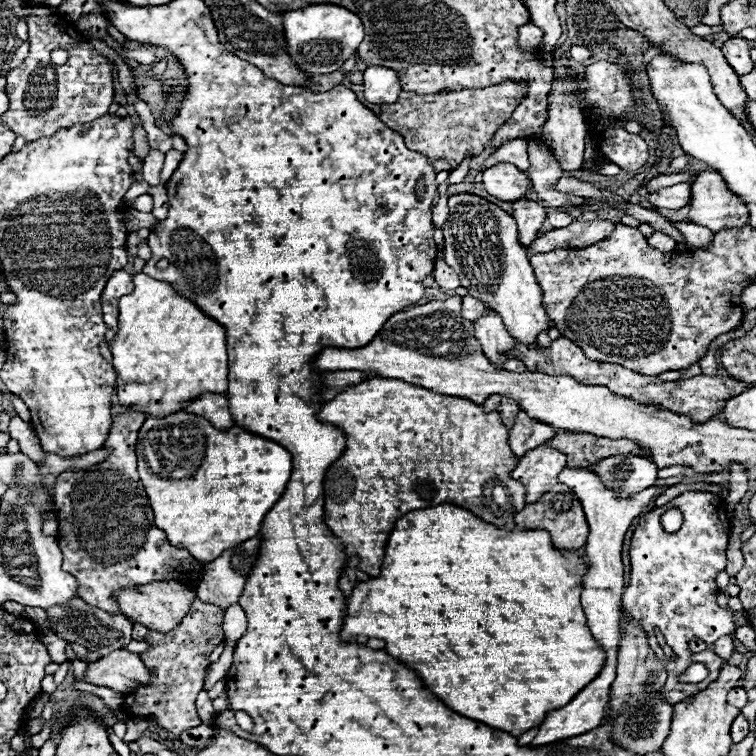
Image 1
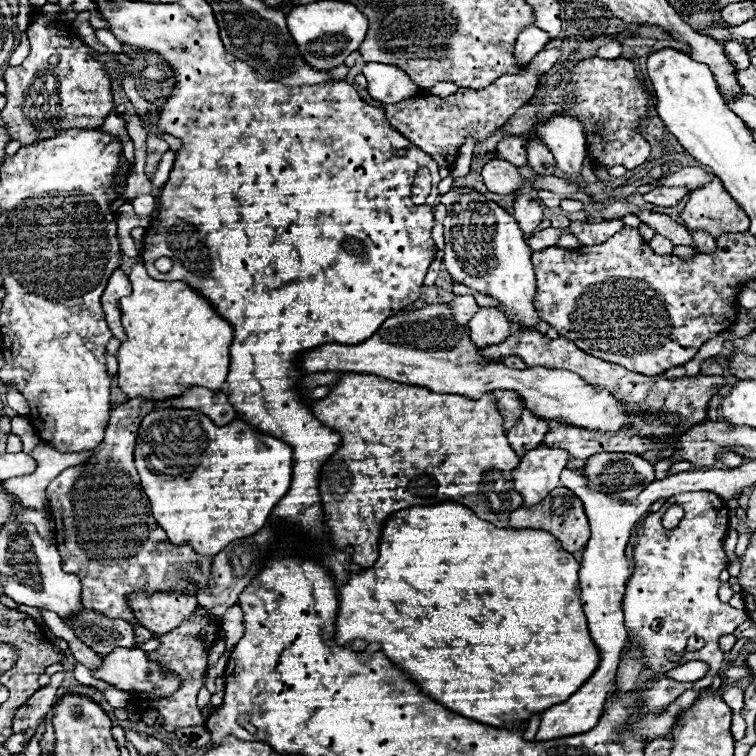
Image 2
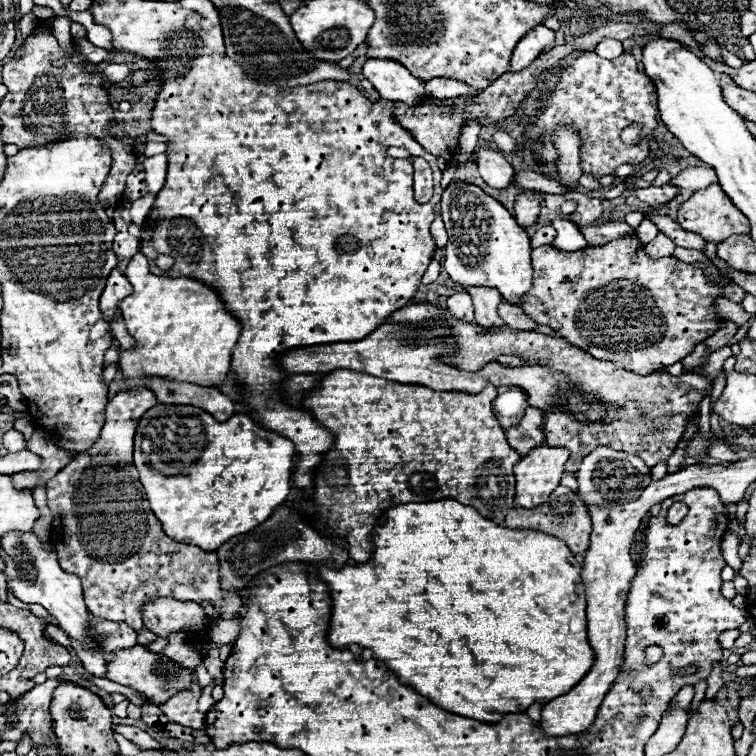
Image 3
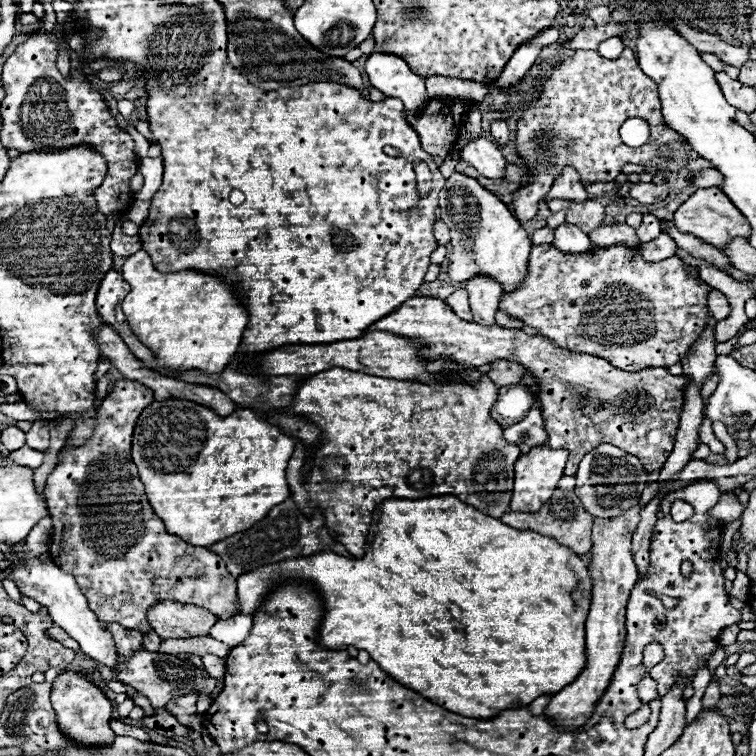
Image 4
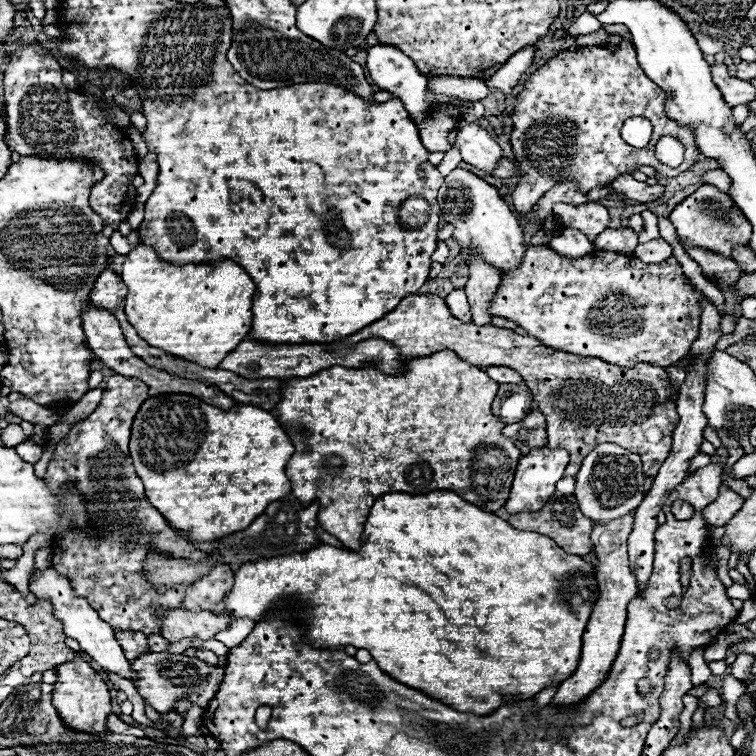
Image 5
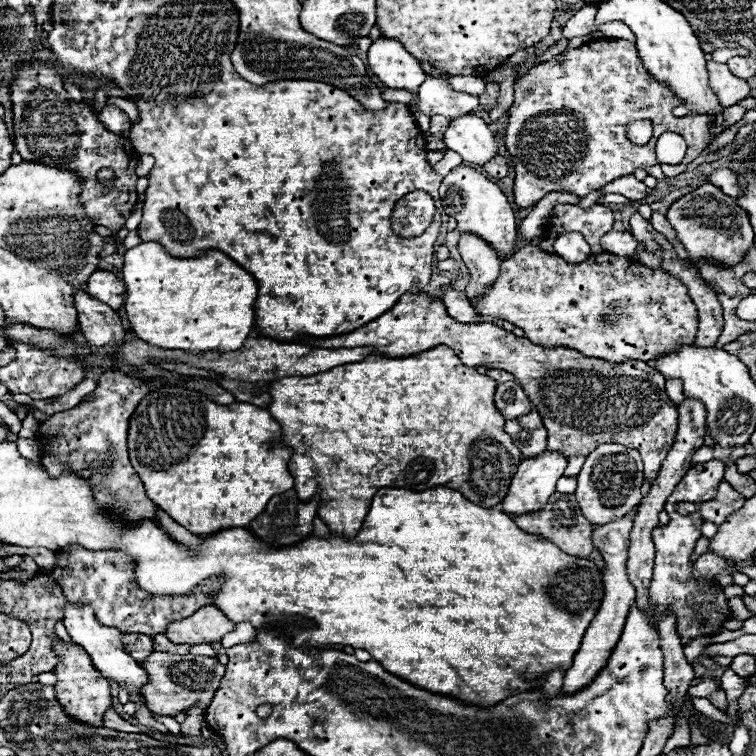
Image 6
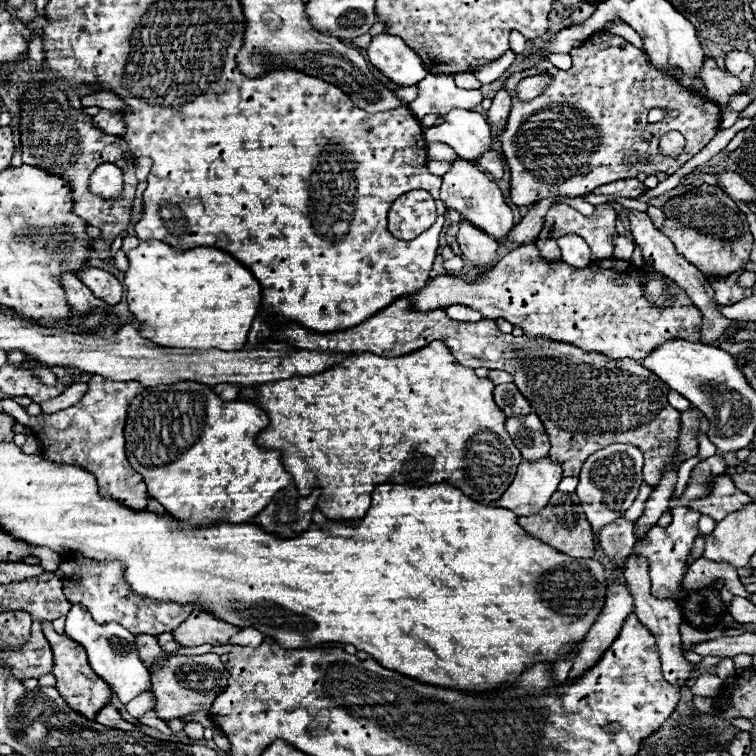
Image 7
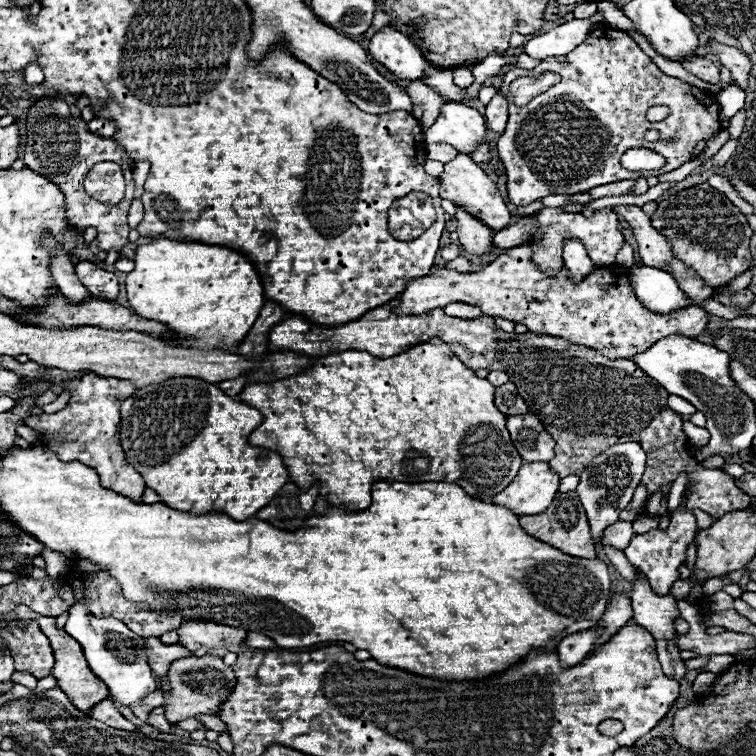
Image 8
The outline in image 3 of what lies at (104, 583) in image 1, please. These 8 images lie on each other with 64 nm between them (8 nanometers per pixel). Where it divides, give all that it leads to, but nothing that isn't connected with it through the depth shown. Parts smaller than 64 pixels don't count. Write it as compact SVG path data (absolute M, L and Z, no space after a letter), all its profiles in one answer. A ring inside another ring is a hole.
M130 388L118 392L106 402L106 420L98 440L88 450L72 456L72 460L46 482L48 508L54 514L52 546L62 570L72 572L80 578L86 606L96 618L124 622L134 630L142 630L142 604L154 598L168 596L178 600L192 600L198 604L210 602L220 612L222 620L230 620L240 612L242 598L240 592L224 590L220 586L220 560L216 552L206 552L198 546L176 542L164 534L160 520L150 510L144 488L138 480L138 470L132 464L132 442L138 420L142 418L142 412L146 412L146 408L152 408L154 404L156 396L148 388ZM198 580L202 580L202 588L194 588Z

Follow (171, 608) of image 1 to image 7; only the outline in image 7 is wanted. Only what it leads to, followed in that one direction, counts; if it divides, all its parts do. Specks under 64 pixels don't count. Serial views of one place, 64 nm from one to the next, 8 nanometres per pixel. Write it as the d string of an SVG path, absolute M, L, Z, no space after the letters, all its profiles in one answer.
M192 612L172 634L180 646L202 646L202 644L228 644L228 640L238 634L242 628L234 628L232 624L222 624L214 620L208 612Z

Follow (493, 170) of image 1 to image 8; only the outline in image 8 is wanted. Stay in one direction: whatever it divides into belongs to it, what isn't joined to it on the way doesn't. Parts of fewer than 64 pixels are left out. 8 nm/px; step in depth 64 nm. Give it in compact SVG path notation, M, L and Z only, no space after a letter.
M448 102L440 108L436 122L424 130L426 144L450 144L470 154L486 138L484 116L466 104Z

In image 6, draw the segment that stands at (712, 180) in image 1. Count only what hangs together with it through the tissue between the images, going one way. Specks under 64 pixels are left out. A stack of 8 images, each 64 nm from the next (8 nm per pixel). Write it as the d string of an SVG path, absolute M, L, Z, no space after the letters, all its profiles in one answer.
M702 184L690 194L678 198L666 212L670 226L676 232L676 240L686 248L692 262L712 260L726 268L736 266L744 260L746 252L754 246L754 232L748 220L748 214L738 208L736 200L722 194L712 184Z

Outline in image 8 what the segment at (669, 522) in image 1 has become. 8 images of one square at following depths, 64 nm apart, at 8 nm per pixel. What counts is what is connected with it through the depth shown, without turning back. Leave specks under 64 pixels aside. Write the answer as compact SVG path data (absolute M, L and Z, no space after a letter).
M390 304L368 310L362 318L334 328L318 326L300 314L292 314L270 330L270 348L290 350L304 356L324 356L332 350L366 350L372 356L388 358L430 338L444 340L452 352L472 370L502 370L512 378L512 382L518 386L518 394L526 400L532 414L540 418L546 432L550 432L558 444L556 456L548 464L560 478L582 474L594 456L602 454L606 448L618 442L634 440L642 444L648 454L648 470L644 472L644 486L648 496L666 496L672 482L680 472L684 472L688 476L684 490L684 506L688 510L698 508L714 518L720 518L726 512L746 510L752 504L752 498L736 488L732 476L722 470L702 466L702 462L698 462L690 450L686 450L682 416L668 408L668 392L626 358L606 360L600 352L570 344L560 338L532 332L504 332L490 316L458 320L454 316L446 316L442 308L430 310L426 314L398 316L392 312Z

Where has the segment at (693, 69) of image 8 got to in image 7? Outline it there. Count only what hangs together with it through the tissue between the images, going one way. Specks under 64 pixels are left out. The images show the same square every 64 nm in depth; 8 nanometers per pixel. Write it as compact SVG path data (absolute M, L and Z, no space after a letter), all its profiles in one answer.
M712 58L704 60L704 64L700 68L700 76L702 76L702 82L708 90L708 98L720 106L724 106L728 102L730 94L742 92L740 80L736 76L732 76L730 72L720 70Z

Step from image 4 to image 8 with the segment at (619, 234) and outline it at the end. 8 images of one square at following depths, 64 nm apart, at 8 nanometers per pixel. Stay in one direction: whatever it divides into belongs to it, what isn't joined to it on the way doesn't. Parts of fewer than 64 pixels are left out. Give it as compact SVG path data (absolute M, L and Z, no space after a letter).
M624 244L616 256L616 264L622 268L632 268L634 266L634 258L632 258L632 246Z

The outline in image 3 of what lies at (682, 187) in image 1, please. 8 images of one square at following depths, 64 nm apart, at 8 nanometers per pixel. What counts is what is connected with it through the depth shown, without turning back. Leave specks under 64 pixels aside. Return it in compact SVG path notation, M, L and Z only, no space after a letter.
M664 184L664 186L648 186L648 188L638 188L634 190L634 196L650 206L658 206L658 204L666 204L670 202L676 194L680 194L680 188Z

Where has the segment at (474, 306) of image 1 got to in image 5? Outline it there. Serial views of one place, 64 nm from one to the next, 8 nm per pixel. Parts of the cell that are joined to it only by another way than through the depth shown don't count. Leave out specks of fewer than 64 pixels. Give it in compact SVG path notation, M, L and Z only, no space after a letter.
M452 290L444 300L446 300L454 318L458 318L462 322L472 322L472 314L470 314L470 306L466 302L464 290Z

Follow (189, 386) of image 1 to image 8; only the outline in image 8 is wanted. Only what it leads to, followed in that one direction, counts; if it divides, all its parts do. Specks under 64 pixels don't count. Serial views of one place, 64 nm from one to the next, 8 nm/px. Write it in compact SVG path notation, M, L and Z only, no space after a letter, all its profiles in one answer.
M160 238L152 244L138 246L134 254L134 264L136 264L134 270L128 272L126 276L126 292L130 308L142 318L166 324L172 332L176 332L182 338L182 340L170 340L172 344L178 346L234 350L250 332L264 306L264 288L256 266L244 254L232 248Z

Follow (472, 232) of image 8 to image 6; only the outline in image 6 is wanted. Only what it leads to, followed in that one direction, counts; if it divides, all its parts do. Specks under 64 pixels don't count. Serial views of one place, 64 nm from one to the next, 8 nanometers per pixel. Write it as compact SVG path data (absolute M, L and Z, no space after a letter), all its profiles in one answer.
M464 232L460 236L458 250L470 270L470 284L466 286L466 292L470 292L470 296L476 296L478 292L482 292L482 288L488 288L496 280L500 272L500 260L494 248L472 232Z

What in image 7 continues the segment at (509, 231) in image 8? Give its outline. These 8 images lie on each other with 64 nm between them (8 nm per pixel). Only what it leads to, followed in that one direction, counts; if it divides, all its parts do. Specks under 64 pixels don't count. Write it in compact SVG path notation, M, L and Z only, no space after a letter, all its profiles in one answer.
M546 198L536 202L536 206L502 238L498 240L500 246L508 246L508 248L518 248L524 244L534 244L534 240L538 238L542 224L544 224L544 216L548 212L548 208L554 204L554 198Z

